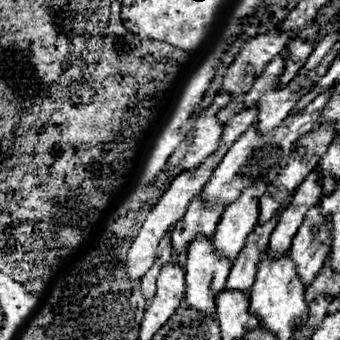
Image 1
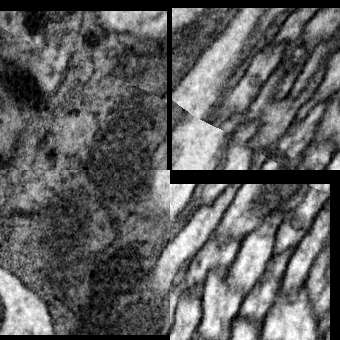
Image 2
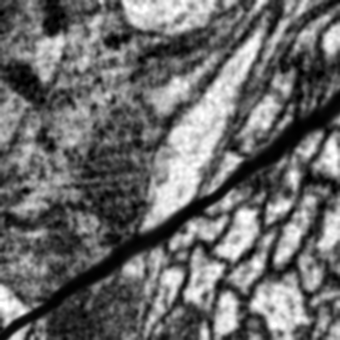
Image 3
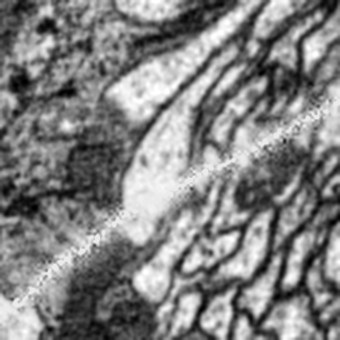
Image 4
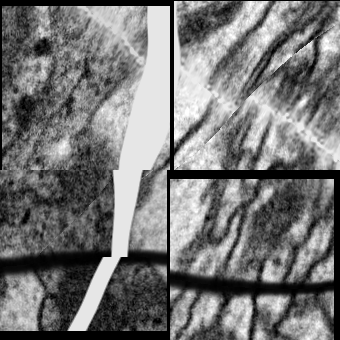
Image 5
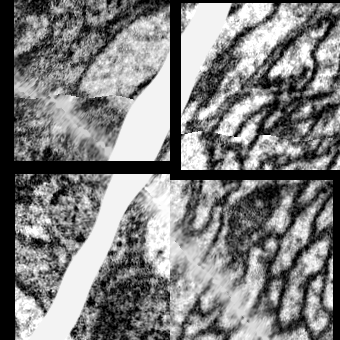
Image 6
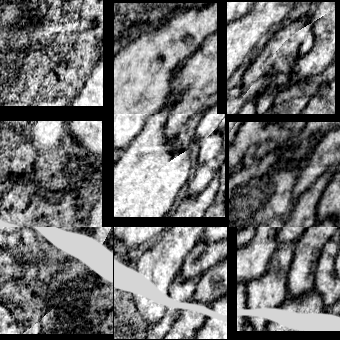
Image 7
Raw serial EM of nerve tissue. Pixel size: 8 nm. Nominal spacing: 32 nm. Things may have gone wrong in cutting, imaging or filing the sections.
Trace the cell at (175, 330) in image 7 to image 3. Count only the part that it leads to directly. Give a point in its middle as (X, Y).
(171, 283)

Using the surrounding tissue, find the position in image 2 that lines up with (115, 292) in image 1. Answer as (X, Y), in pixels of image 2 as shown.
(145, 301)

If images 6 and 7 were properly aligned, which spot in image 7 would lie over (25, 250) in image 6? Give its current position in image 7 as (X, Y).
(1, 258)

